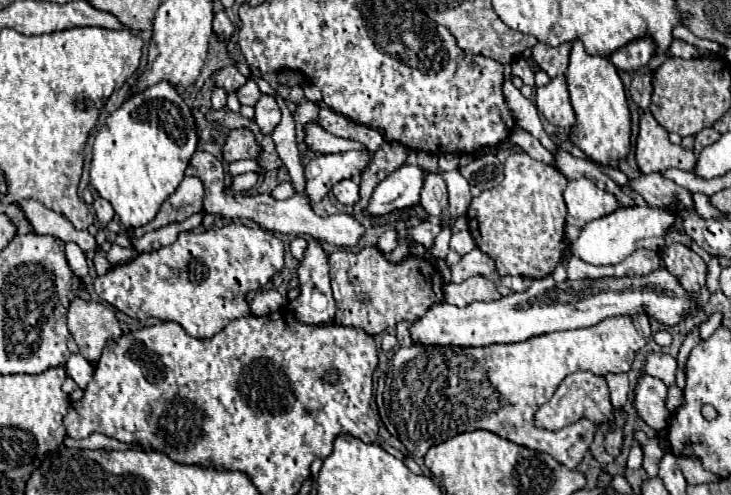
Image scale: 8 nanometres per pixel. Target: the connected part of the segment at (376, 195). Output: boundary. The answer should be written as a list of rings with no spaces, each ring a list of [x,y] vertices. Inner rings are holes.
[[[403,165],[375,187],[363,213],[369,217],[379,217],[395,209],[411,207],[419,203],[421,187],[423,187],[423,169],[417,165]]]

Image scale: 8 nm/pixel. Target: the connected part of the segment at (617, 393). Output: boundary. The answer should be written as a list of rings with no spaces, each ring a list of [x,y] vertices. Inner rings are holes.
[[[607,373],[605,375],[609,391],[611,391],[611,403],[615,407],[623,407],[629,397],[629,377],[627,373]]]

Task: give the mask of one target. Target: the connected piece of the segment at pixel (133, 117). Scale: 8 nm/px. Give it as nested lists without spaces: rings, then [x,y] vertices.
[[[161,81],[129,97],[109,115],[93,143],[91,185],[113,205],[127,229],[143,227],[183,181],[189,159],[197,151],[197,143],[199,137],[191,109],[177,95],[173,85]]]

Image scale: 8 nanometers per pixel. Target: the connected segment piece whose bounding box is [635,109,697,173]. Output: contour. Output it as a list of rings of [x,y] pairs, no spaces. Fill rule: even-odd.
[[[649,109],[641,113],[635,159],[641,173],[663,173],[669,167],[691,171],[697,163],[693,151],[687,151],[669,141],[669,133],[655,121]]]

